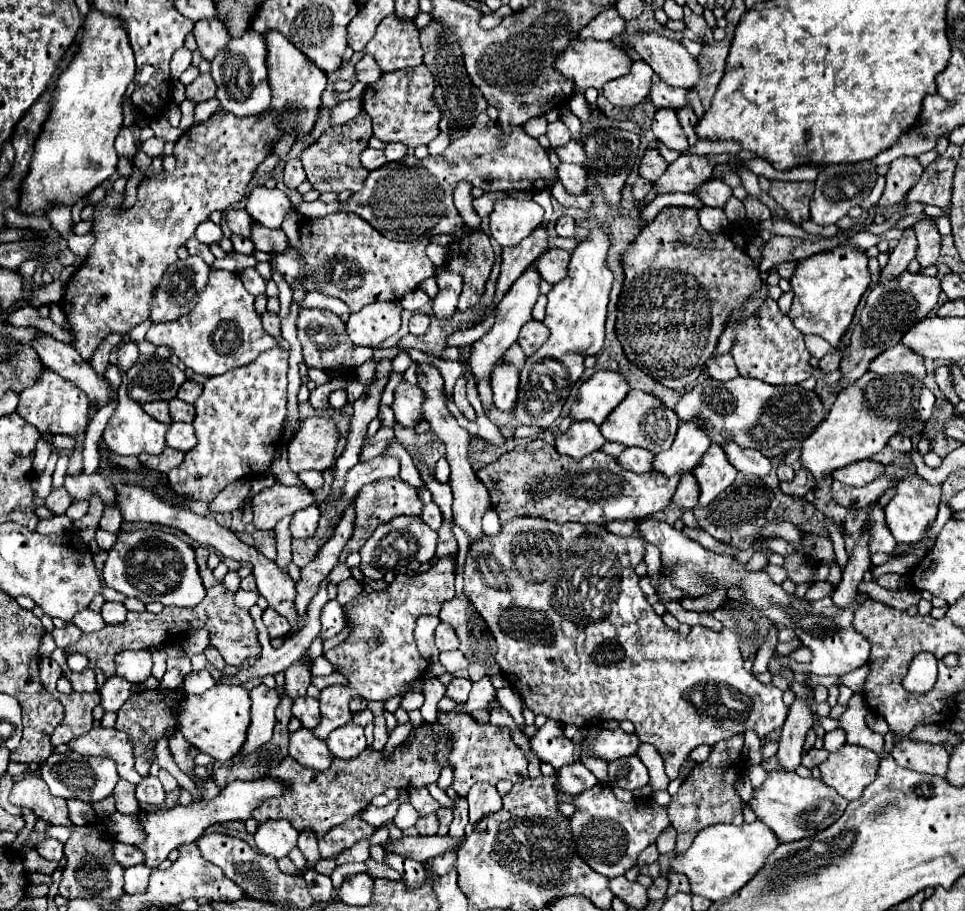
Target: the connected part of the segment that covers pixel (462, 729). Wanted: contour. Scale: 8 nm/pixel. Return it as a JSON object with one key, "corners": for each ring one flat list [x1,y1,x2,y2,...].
{"corners":[[438,713,438,723,442,723,452,733,452,753,450,765,454,767,454,783,452,789,458,795,466,795,468,789,478,783,486,781,496,785,502,779,510,779,512,783,520,783,528,777,528,761,524,753,514,745,508,727,494,727,490,723,480,725,470,715,464,713]]}

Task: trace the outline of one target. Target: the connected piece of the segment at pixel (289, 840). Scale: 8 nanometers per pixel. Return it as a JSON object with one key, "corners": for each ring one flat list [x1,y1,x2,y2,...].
{"corners":[[284,819,266,821,256,831,256,847,276,859,286,857,298,843,298,831]]}

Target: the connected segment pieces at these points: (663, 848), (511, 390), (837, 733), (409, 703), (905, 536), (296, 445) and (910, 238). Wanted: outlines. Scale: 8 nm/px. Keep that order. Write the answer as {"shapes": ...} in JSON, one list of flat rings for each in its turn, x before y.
{"shapes":[[[672,827,664,829,656,841,656,847,658,847,658,853,660,855,666,855,666,853,672,853,674,847,676,847,676,831]],[[502,363,492,373,494,405,502,411,512,411,518,397,518,369,510,363]],[[838,727,838,729,834,729,834,731,830,731,830,733,824,735,824,749,826,751,836,751,844,741,846,741,844,731]],[[406,693,406,697,402,699,400,707,404,707,406,711,414,711,414,709,420,709,422,703,424,703,423,693]],[[910,475,910,477,904,477,904,479,898,481,896,495,884,507,886,525,888,525,888,529,892,531,892,535,898,543,914,543,914,541,920,541,924,537,924,533,928,531,928,527,936,519,938,505,940,505,940,495,942,495,942,487,940,485,930,485,920,475]],[[312,417,302,423,288,445,288,461,294,473,304,469,326,471,334,465,338,427,330,417]],[[908,227,902,235,902,239,898,241,898,245,894,247,894,251,890,253,890,261,888,265,882,269,880,273,880,281,890,281,894,277,898,277,902,271,906,271,908,263,914,259,916,255,916,235,914,231]]]}

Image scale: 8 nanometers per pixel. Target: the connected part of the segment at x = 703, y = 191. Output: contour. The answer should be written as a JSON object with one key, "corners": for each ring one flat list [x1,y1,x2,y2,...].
{"corners":[[712,179,712,181,706,181,698,187,698,195,702,199,704,205,708,207,724,207,726,201,730,199,732,195,732,189,724,183,724,181,718,181,718,179]]}

